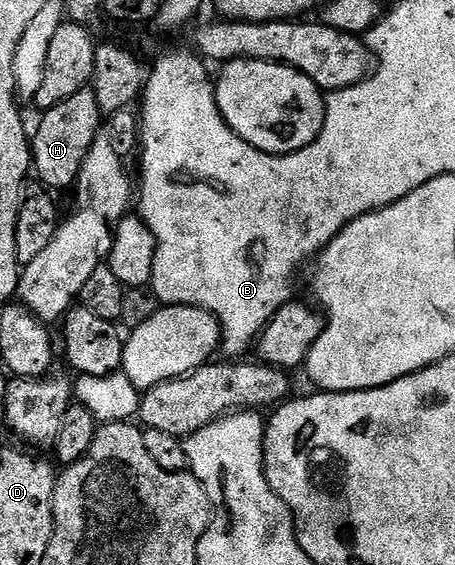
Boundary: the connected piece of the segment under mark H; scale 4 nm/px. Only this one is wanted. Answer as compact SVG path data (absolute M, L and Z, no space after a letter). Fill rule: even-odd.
M92 87L79 90L59 106L44 109L41 125L32 133L33 172L36 179L54 193L72 189L83 170L83 162L95 142L103 123L103 113Z

